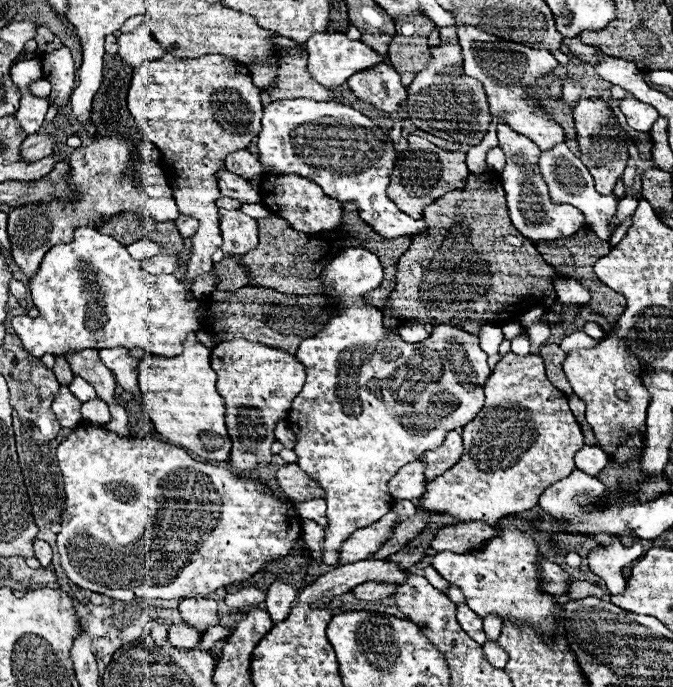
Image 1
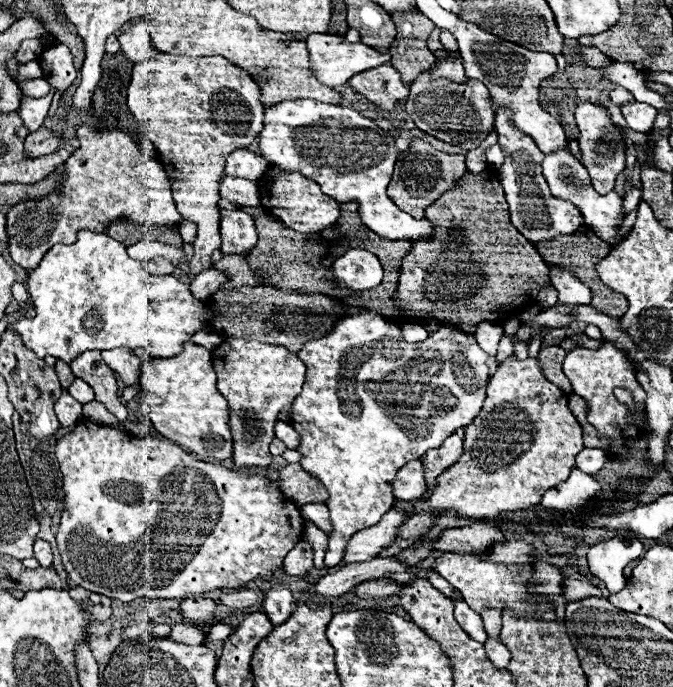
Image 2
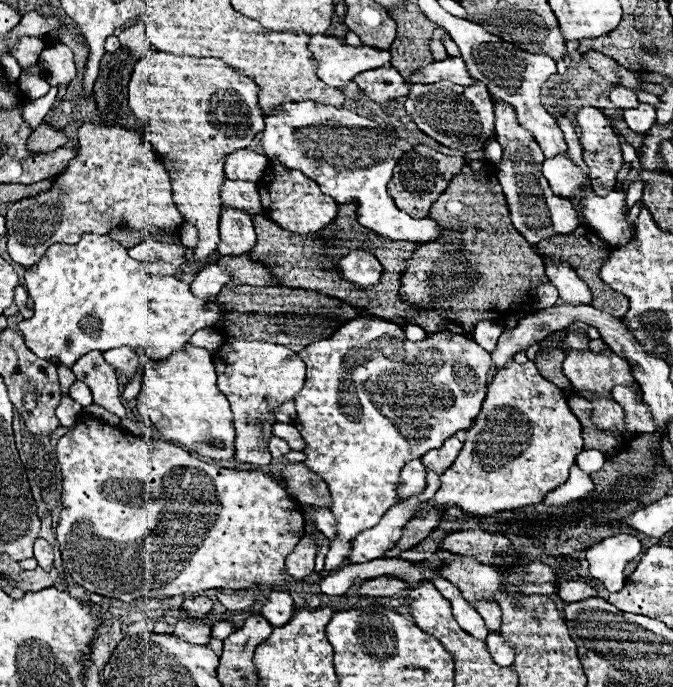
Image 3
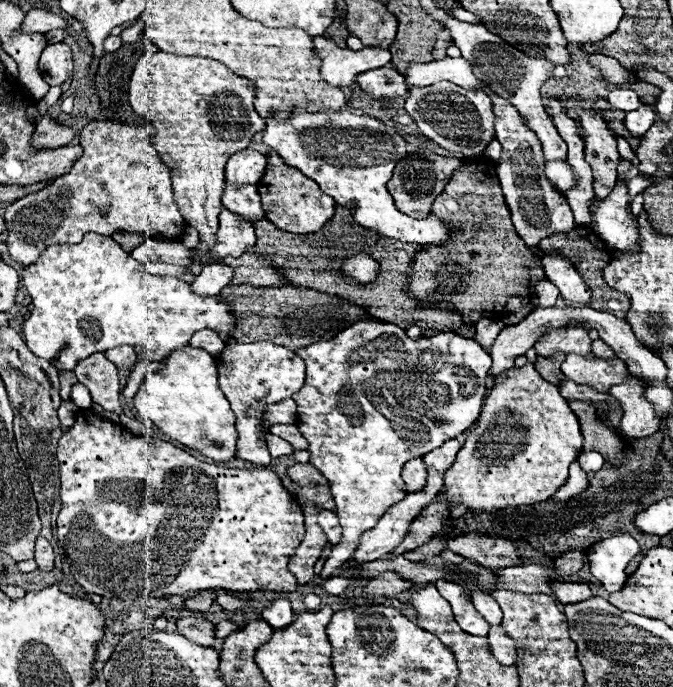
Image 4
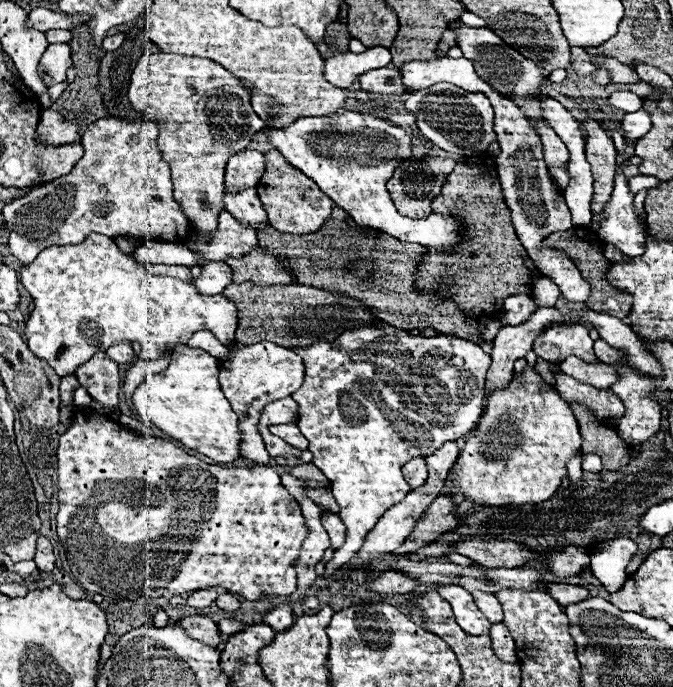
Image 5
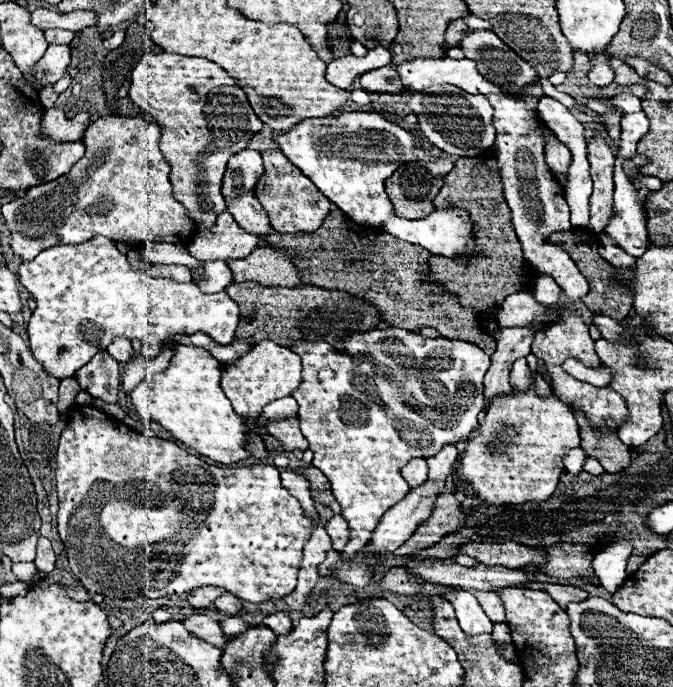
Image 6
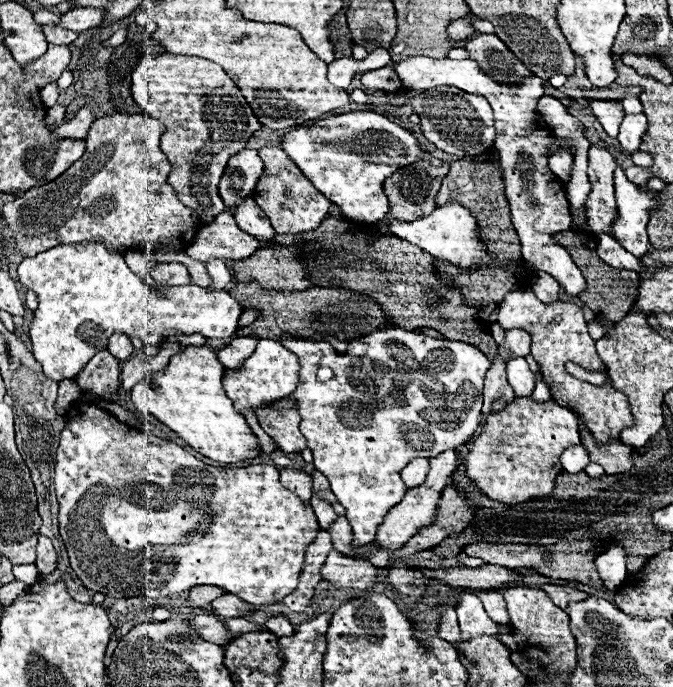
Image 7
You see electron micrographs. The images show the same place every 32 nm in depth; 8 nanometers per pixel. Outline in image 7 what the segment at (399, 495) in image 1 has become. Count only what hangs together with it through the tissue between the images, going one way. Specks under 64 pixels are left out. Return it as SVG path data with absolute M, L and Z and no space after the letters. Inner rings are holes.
M416 458L416 460L412 460L412 462L400 472L400 476L402 476L404 484L406 484L408 488L412 488L412 486L424 482L426 472L428 472L428 460L426 460L426 458Z

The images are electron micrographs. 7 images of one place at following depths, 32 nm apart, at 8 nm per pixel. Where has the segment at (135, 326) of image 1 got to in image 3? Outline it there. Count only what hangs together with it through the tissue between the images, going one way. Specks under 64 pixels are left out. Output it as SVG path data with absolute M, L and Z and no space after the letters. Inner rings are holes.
M86 232L74 246L50 246L36 266L24 274L24 286L34 302L34 316L20 322L20 332L26 346L44 360L52 358L54 364L72 368L78 358L92 350L112 350L120 346L142 346L150 360L164 360L172 352L184 348L190 336L202 328L216 328L226 336L222 322L226 310L216 298L196 298L190 286L174 276L152 276L140 262L128 256L116 240L102 234Z

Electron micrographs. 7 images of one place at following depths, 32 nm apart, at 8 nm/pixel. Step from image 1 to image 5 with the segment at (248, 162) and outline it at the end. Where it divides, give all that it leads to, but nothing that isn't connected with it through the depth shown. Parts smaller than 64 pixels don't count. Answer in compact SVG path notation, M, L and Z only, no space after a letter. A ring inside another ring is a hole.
M240 150L226 164L224 192L242 192L258 184L264 174L264 158L256 150Z

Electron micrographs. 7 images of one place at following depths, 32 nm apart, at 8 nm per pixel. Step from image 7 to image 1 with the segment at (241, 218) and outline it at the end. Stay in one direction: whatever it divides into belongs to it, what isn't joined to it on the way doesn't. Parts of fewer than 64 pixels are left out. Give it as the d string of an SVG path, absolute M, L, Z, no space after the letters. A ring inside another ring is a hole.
M222 170L218 174L218 184L220 184L222 194L228 196L228 198L234 198L234 200L238 200L242 204L260 202L260 192L248 180L242 180L240 176L232 176L230 172Z

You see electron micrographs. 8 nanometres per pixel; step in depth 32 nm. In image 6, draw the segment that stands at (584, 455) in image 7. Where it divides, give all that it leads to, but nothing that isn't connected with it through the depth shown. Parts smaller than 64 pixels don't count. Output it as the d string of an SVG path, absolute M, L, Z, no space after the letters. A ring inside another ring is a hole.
M574 448L564 456L564 466L570 474L580 474L584 468L582 464L586 464L586 452L582 448Z

